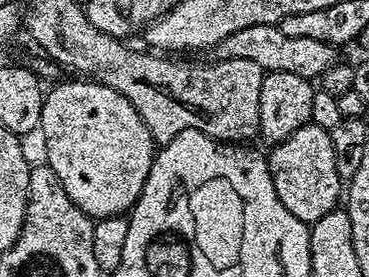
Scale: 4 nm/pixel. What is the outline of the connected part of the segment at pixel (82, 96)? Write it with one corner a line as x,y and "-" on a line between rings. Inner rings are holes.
59,82
45,92
41,129
48,141
47,164
60,177
64,193
91,219
126,215
148,181
156,144
140,113
118,91
102,83
78,82

